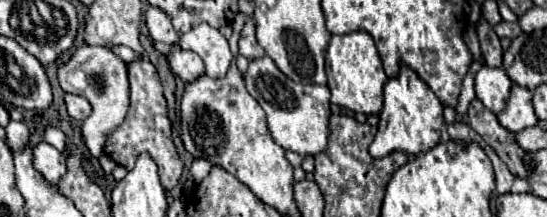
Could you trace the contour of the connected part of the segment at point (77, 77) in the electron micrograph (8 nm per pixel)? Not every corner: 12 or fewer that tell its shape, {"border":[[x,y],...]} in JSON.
{"border":[[82,45],[58,67],[66,93],[92,113],[82,135],[100,157],[124,121],[126,63],[108,47]]}

